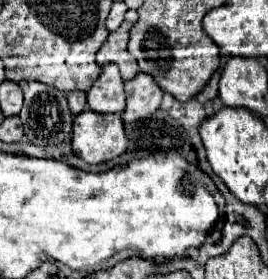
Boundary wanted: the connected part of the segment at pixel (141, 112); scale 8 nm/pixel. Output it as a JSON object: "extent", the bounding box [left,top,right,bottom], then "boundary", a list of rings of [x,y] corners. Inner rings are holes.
{"extent":[124,73,162,123],"boundary":[[[138,73],[134,79],[126,81],[124,91],[126,91],[126,109],[124,109],[126,123],[146,119],[160,107],[162,89],[158,87],[158,83],[154,83],[154,77],[150,77],[148,73]]]}

